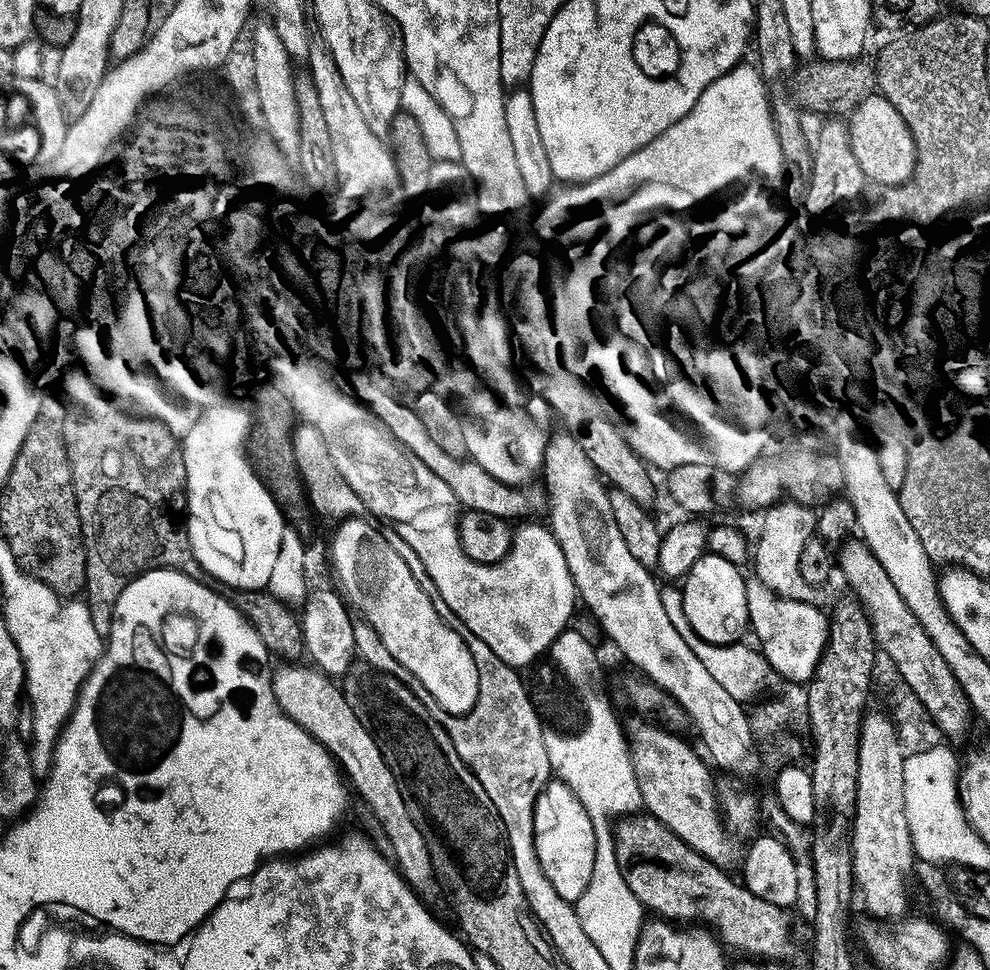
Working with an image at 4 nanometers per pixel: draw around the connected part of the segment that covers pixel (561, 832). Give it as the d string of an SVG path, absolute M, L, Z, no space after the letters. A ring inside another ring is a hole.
M549 782L544 785L540 797L536 799L532 841L536 847L536 858L546 878L554 886L560 897L569 902L586 890L590 874L594 870L594 826L590 814L578 802L578 798L565 784Z

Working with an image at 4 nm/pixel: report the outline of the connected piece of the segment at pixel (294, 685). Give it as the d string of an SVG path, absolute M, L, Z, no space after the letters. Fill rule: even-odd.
M288 662L283 666L285 668L272 672L272 690L278 706L332 755L355 795L357 792L368 803L373 818L384 827L388 844L392 847L391 855L398 861L399 871L406 874L407 883L413 889L420 890L424 880L431 881L434 876L431 867L424 865L423 868L416 861L428 860L428 847L424 845L422 834L406 810L400 784L396 775L388 769L382 750L378 750L378 742L374 742L370 730L358 722L354 710L350 710L350 702L346 702L343 687L333 677L325 676L319 668L304 662Z

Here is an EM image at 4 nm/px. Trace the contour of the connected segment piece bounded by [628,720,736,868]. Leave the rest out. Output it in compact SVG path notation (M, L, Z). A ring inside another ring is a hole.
M637 721L628 728L629 752L639 793L643 798L643 809L658 818L700 856L714 861L720 867L730 867L736 856L736 846L727 840L728 832L709 765L683 741L681 735L650 722Z

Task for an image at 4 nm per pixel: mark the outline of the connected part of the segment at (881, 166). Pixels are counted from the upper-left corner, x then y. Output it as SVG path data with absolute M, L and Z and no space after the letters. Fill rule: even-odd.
M873 94L859 102L847 117L850 146L858 166L862 166L865 181L876 183L876 186L906 184L916 170L916 143L898 110L879 94Z

